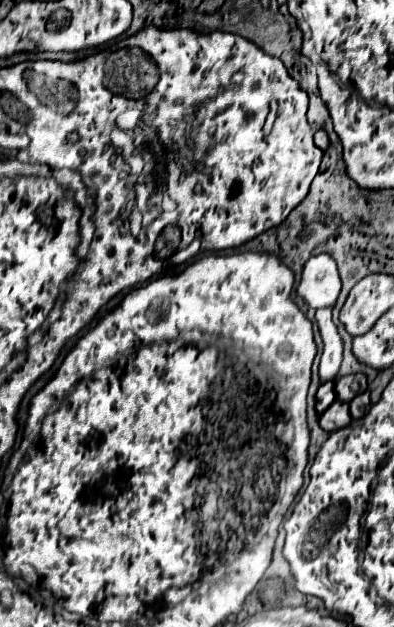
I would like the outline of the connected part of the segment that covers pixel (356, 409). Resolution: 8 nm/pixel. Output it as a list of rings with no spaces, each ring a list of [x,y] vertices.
[[[369,390],[357,394],[357,398],[353,398],[353,400],[349,402],[349,406],[351,406],[351,416],[353,416],[353,418],[363,418],[363,416],[369,412],[369,408],[371,408]]]

